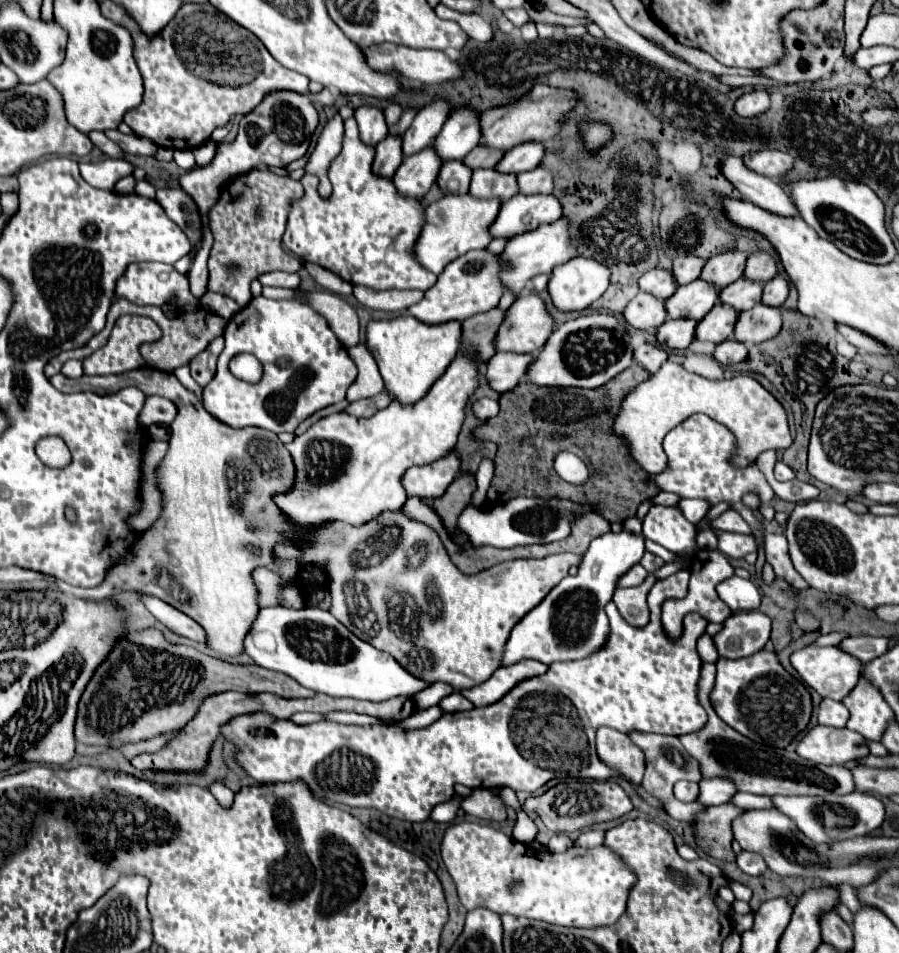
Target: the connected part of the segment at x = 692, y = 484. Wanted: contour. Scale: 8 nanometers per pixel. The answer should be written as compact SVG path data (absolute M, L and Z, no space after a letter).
M704 413L690 415L684 423L674 427L666 437L664 437L664 451L668 455L668 465L662 473L650 475L650 483L656 483L660 491L670 491L676 493L678 497L692 497L692 499L704 499L710 505L726 501L730 509L742 515L742 519L752 527L752 531L764 533L764 523L758 517L758 511L748 507L744 503L744 495L754 493L760 499L760 505L766 505L774 499L774 491L768 485L764 473L758 469L756 461L748 463L746 467L736 467L734 457L736 457L738 441L736 435L724 427L722 423L714 421L712 417Z

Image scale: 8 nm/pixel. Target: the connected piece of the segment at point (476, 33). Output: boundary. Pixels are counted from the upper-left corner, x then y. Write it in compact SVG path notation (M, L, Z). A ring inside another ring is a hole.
M442 3L436 5L434 11L444 19L456 21L470 35L470 39L476 39L476 41L492 39L492 25L478 13L460 13L460 11L454 11Z

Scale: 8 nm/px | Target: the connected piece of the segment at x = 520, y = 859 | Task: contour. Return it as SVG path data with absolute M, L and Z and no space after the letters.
M468 821L452 823L446 829L442 839L442 861L458 887L460 903L468 911L482 907L498 915L510 913L516 917L540 919L564 927L598 927L616 923L626 909L628 891L636 883L634 873L606 847L594 847L594 849L570 847L566 853L558 855L544 853L514 841L500 829Z

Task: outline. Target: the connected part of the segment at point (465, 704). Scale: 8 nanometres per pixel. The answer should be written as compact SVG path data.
M458 691L446 695L446 697L440 701L440 709L442 709L444 713L450 713L450 711L466 711L466 709L472 709L472 707L474 707L474 705L472 705L462 693L458 693Z

